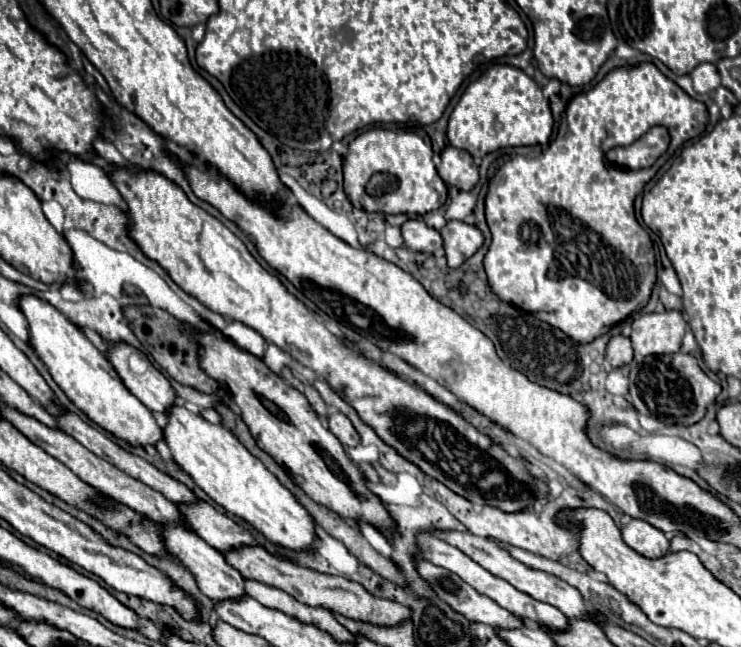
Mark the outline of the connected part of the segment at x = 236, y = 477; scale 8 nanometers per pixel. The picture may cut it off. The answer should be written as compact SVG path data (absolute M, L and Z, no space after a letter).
M174 406L168 416L168 426L164 428L164 438L182 470L188 472L192 480L226 512L254 526L276 546L296 552L304 552L314 546L316 522L310 512L256 456L240 444L230 430L210 424L200 414L194 414L182 406Z

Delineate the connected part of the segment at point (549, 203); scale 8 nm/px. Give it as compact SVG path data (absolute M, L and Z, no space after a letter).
M652 62L632 68L616 68L608 72L598 86L575 95L565 109L556 140L548 150L536 158L513 156L490 180L486 222L492 232L492 244L484 256L484 270L492 292L500 300L562 330L580 344L596 340L632 312L642 310L650 300L656 268L652 240L634 216L634 200L656 170L608 168L605 154L616 146L630 146L652 126L666 126L670 130L672 146L678 148L684 142L698 138L704 132L706 122L706 106L690 98Z

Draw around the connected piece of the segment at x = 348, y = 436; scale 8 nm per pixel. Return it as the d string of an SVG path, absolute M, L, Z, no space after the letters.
M334 412L328 416L328 428L334 432L334 436L344 444L344 446L358 446L360 444L360 436L354 430L352 422L342 414L342 412Z

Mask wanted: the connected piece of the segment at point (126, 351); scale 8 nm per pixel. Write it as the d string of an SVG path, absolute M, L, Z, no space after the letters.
M108 344L108 352L106 358L112 362L112 366L116 368L116 372L120 374L122 382L126 384L126 388L152 412L156 414L164 414L168 416L168 410L176 404L176 390L172 388L172 384L168 382L168 378L152 366L152 362L146 358L146 354L142 354L136 348L126 348L126 344Z

